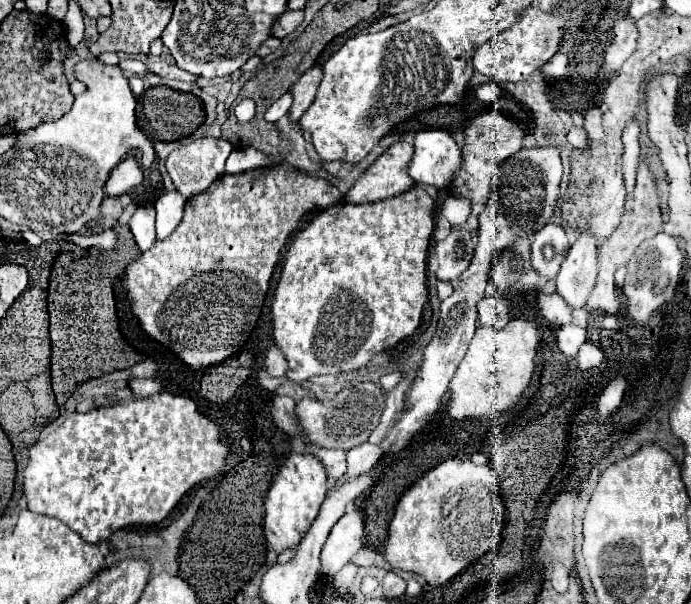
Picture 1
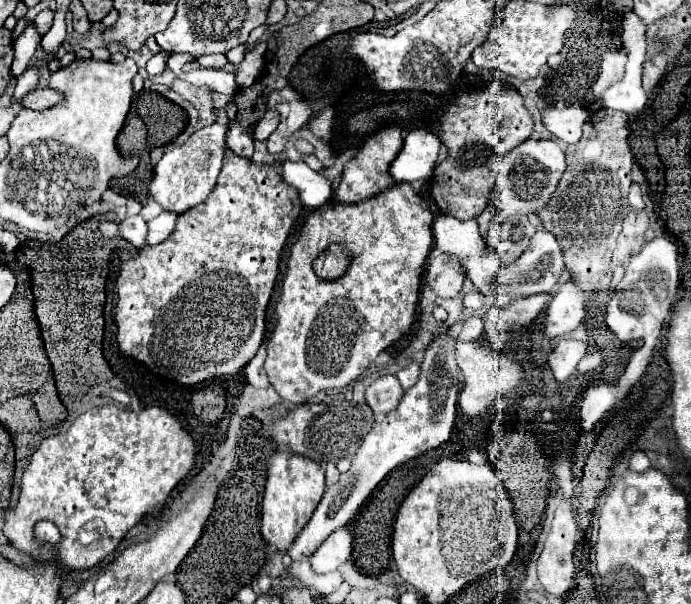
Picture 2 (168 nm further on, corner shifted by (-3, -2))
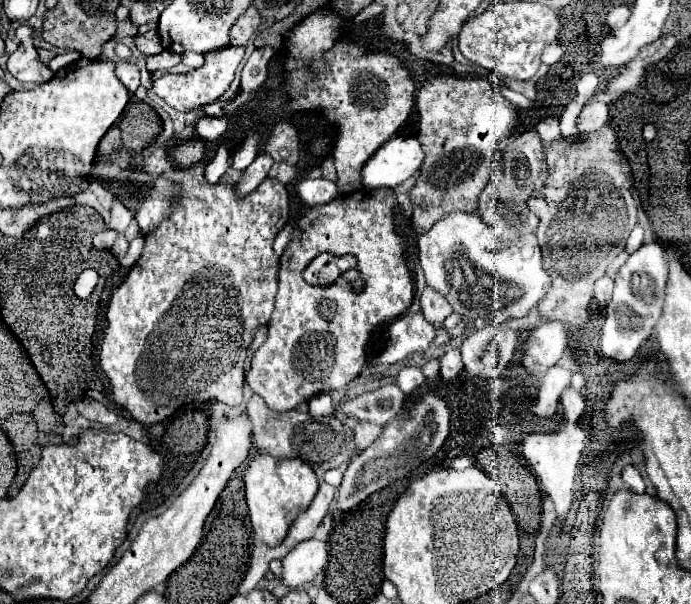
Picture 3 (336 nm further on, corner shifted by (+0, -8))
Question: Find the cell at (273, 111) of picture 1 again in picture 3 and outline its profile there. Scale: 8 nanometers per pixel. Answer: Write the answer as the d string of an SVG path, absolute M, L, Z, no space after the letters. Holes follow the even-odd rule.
M253 134L253 136L245 138L245 140L237 146L237 150L235 150L231 168L233 168L233 170L243 170L243 168L247 168L247 166L255 160L259 144L261 144L261 136L259 136L259 134Z

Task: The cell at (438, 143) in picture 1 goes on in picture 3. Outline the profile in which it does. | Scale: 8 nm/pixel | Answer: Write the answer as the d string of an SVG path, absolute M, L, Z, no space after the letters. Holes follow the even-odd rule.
M393 136L367 160L361 172L361 184L365 188L395 188L411 178L425 154L415 138Z

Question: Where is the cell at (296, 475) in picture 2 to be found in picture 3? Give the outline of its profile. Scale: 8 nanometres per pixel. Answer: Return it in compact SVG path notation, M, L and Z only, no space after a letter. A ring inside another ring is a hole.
M259 454L251 460L249 468L243 474L243 482L245 482L245 498L247 498L249 512L251 512L253 532L267 546L277 546L283 542L293 520L315 498L317 484L319 484L317 474L303 460L299 460L299 458L277 460L277 458L265 456L265 454Z

